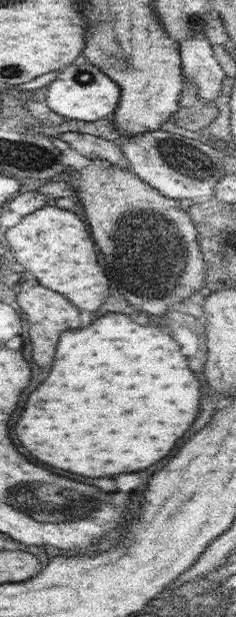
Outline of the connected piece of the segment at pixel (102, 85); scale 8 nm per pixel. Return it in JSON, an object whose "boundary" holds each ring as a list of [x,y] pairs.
{"boundary":[[[80,56],[72,66],[60,70],[58,76],[47,86],[47,103],[50,110],[59,115],[86,122],[109,118],[118,108],[121,101],[121,90],[118,83],[108,78],[104,71],[92,66],[87,58]]]}

